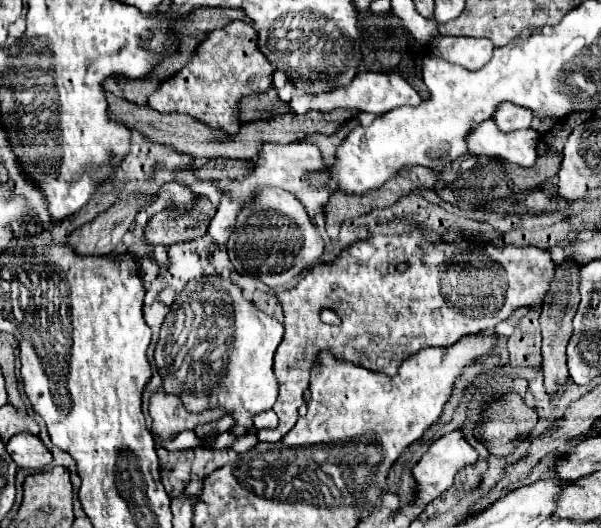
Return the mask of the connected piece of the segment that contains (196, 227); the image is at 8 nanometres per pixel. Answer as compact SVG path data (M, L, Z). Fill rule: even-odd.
M204 196L194 206L194 212L190 212L190 216L182 216L182 220L166 220L162 212L154 214L144 228L144 236L150 244L166 244L166 246L184 240L194 240L206 234L214 212L216 206Z

